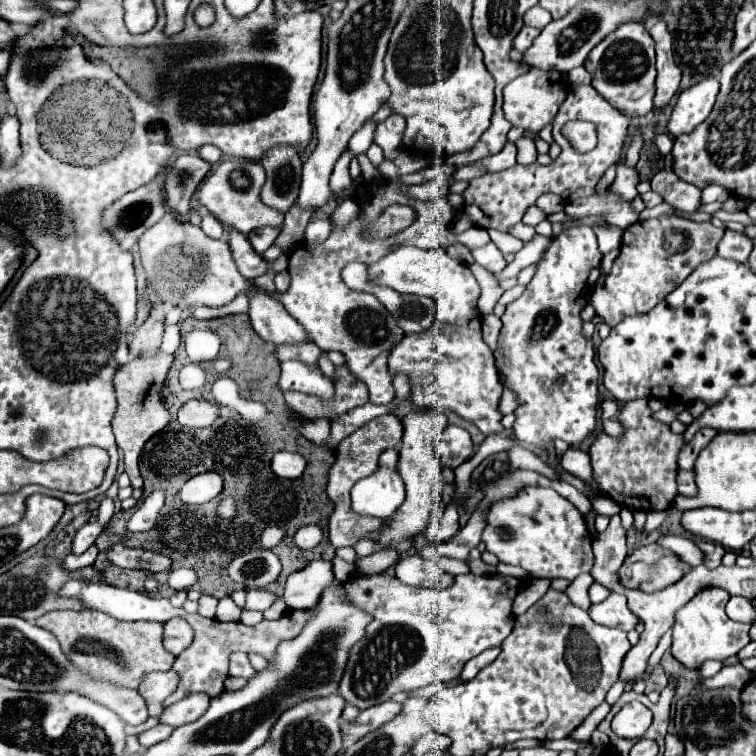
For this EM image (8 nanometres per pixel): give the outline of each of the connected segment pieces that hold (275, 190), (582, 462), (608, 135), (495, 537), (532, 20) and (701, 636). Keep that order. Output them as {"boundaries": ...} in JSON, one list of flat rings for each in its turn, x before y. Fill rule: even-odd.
{"boundaries":[[[272,146,260,162,266,170,266,184,260,198,266,206,286,214,298,198,302,156,292,146]],[[570,447,563,453,563,468,582,481,591,483,592,468,587,452]],[[588,84,588,86,578,86,570,90,566,102,560,106,560,112,557,113,552,125,552,136,562,148,562,154,558,156,558,160,545,166,538,162,532,166,512,166,504,172,488,174,488,176,482,176,470,182,468,190,464,192,464,198,466,198,468,216,474,220,476,226,486,228,486,230,496,228,496,230,508,232,508,228,520,222,524,212,544,193,558,194,566,202,572,202,573,198,590,196,598,180,604,176,604,170,608,170,612,164,618,164,622,160,624,138,628,136,630,118,620,114,620,110,616,110,604,96,600,96],[568,120,594,122,598,128,598,146,584,154,572,148,572,144,562,136,562,126],[562,156,568,156,568,158,562,158],[480,210,484,212,484,216,480,216]],[[524,488,514,498,492,504,482,540,500,562,520,566,536,578,574,580,594,562,592,536,584,516,554,488]],[[534,6,530,8,526,14,524,14,524,24,528,26,534,26,534,28,544,28,548,22,552,20,552,16,548,12,544,12,540,6]],[[708,588,708,590,700,590,696,598,686,602,684,608,676,612,676,622,672,628,674,630,672,654,678,662,682,662,684,666,692,670,698,670,698,666,706,660,720,660,720,658,736,656,750,642,748,638,750,624,740,624,726,616,724,606,728,600,730,600,730,594,726,590]]]}

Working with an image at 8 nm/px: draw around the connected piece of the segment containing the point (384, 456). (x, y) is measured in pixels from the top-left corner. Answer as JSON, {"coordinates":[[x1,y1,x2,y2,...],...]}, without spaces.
{"coordinates":[[394,446,390,450,384,450,380,454,380,464,388,466,388,468,396,468,396,464,398,464,398,446]]}

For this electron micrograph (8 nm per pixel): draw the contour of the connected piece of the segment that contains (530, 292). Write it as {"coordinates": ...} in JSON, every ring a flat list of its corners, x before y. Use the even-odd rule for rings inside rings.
{"coordinates":[[590,226,562,230,558,238,550,242,544,258,538,262,536,276,528,284,526,292,506,306,502,316,502,332,494,350,496,368,510,388,518,396,518,408,514,410,514,438,548,452,554,448,554,440,564,440,570,446,578,446,596,434,596,410,598,410,598,366,594,362,594,342,582,334,580,312,592,296,592,290,600,278,600,260,596,234]]}

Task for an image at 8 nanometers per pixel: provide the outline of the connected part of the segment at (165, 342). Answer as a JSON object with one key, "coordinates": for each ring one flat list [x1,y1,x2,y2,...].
{"coordinates":[[178,324,166,326,160,350,162,350,164,354,172,354,172,356,174,356,174,352,176,352,178,346,180,346,180,326,178,326]]}

